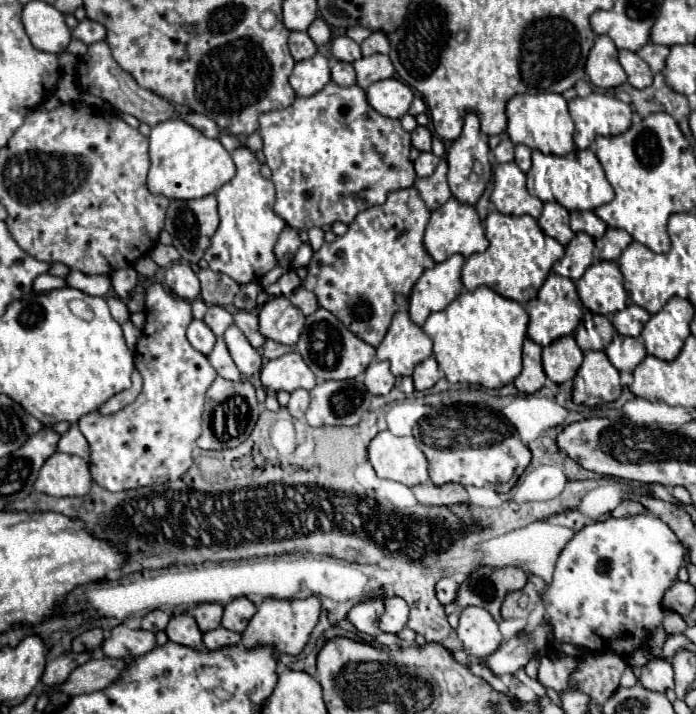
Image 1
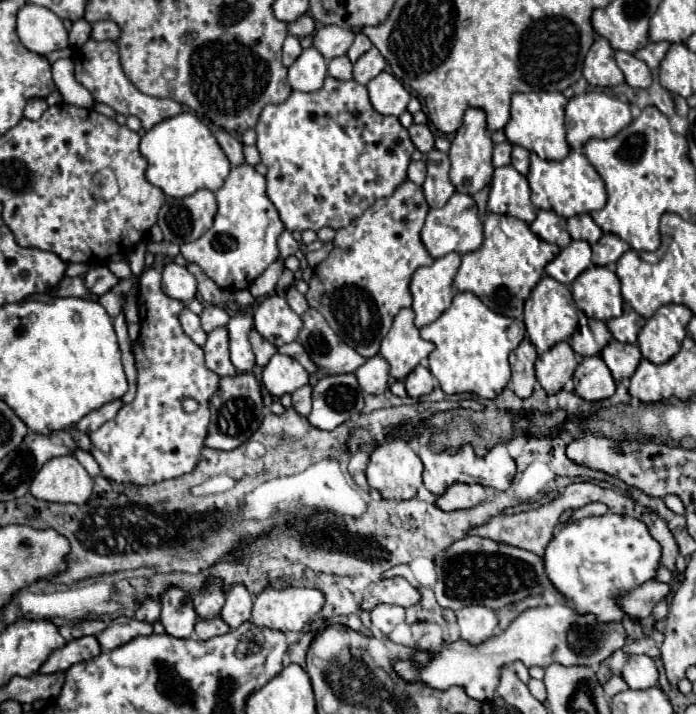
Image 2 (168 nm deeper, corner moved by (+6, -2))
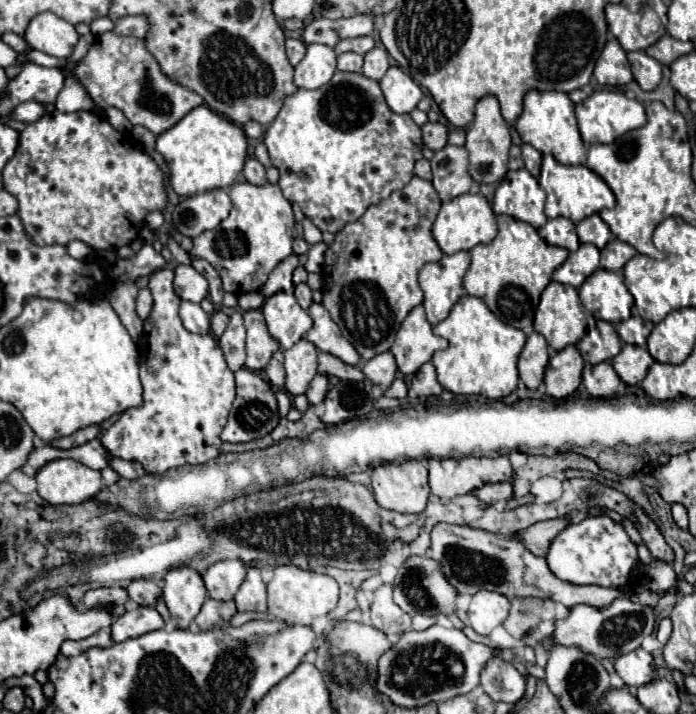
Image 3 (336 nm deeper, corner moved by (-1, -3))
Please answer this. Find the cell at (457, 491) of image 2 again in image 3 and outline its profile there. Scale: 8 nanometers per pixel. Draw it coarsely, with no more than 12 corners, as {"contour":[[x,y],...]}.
{"contour":[[510,482],[484,484],[470,492],[480,502],[492,506],[512,496]]}

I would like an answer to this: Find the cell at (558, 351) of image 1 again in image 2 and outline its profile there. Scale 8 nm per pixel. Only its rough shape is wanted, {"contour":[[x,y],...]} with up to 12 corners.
{"contour":[[557,343],[535,361],[541,387],[553,395],[573,377],[577,355]]}

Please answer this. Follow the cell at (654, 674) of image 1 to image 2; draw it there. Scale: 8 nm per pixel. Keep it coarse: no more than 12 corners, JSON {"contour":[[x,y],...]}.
{"contour":[[629,655],[621,677],[629,689],[657,685],[657,667],[647,655]]}

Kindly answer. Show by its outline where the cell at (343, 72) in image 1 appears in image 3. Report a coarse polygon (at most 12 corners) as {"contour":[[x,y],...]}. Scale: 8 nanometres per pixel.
{"contour":[[346,52],[338,56],[338,70],[362,72],[362,56]]}

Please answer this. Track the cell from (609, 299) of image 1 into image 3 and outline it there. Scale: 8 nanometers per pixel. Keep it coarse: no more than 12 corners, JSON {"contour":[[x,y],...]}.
{"contour":[[596,270],[578,290],[596,320],[622,322],[634,304],[620,272]]}

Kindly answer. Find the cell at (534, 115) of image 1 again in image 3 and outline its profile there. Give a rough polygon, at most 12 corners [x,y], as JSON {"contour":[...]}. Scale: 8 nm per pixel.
{"contour":[[530,90],[516,130],[562,164],[586,148],[566,92]]}

